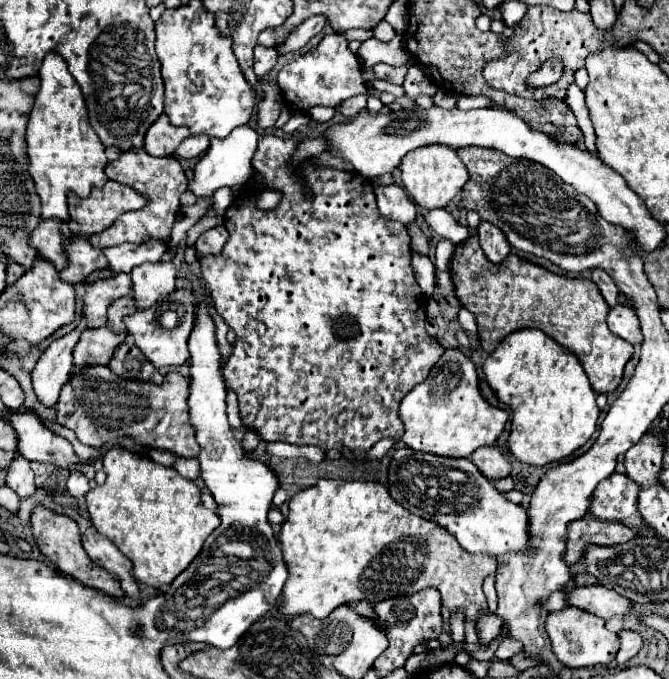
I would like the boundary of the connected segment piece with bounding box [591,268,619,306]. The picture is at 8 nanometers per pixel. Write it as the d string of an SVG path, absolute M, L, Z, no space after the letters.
M595 268L591 280L599 286L599 290L601 290L601 294L603 294L603 298L609 306L615 306L619 302L619 290L617 290L613 278L607 272L601 272L599 268Z

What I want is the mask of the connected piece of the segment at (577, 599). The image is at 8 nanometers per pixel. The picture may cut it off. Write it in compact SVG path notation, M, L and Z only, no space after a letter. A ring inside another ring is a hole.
M601 584L571 590L569 604L577 606L581 610L587 610L603 620L609 620L613 616L625 616L631 612L631 602L625 596L617 594L611 588L605 588Z

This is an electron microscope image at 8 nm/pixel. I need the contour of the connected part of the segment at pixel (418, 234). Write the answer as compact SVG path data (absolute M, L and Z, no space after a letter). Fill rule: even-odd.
M410 224L408 226L411 232L411 249L413 252L419 252L419 254L429 254L429 239L422 232L420 228L417 228L416 224Z

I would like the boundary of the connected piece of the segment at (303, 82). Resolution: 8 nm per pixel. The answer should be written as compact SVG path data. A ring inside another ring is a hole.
M329 34L319 42L313 52L307 52L305 56L285 64L277 76L277 84L287 100L287 106L293 110L307 112L307 108L311 106L335 108L347 98L367 92L367 84L361 78L361 70L361 62L355 54L349 52L343 34Z

